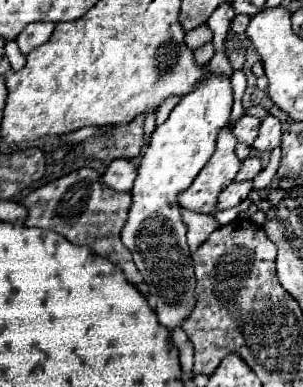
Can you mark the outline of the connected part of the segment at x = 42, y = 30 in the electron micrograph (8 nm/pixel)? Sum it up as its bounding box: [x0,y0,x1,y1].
[17,23,55,55]

